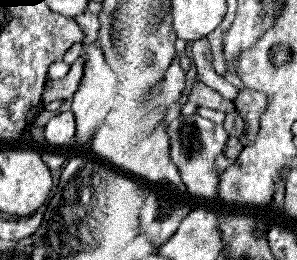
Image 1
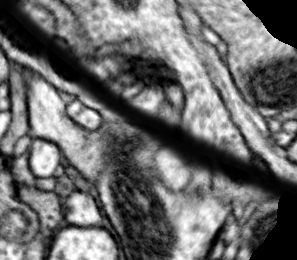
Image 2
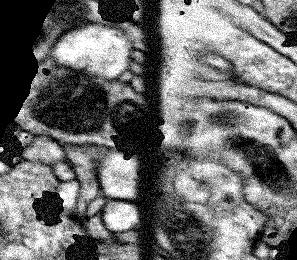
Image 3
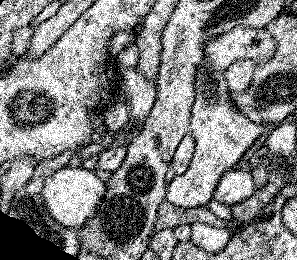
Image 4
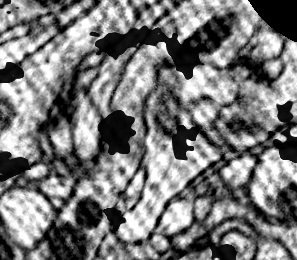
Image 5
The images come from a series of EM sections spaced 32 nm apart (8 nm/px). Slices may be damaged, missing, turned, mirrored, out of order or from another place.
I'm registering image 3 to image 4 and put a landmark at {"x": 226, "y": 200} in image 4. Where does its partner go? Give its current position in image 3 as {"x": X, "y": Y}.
{"x": 104, "y": 211}

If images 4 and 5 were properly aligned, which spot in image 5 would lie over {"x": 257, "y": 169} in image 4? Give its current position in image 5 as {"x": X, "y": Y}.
{"x": 200, "y": 197}

